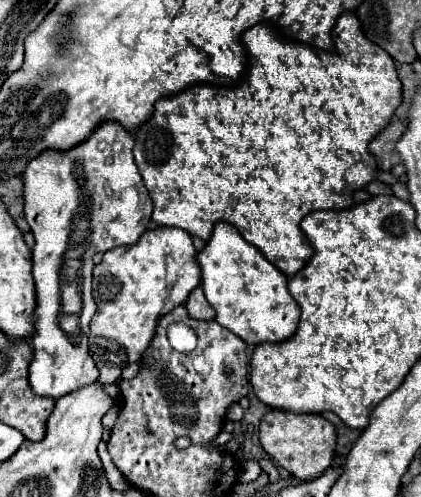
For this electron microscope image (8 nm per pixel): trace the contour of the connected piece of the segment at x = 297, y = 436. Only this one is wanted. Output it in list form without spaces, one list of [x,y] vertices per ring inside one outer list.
[[[273,409],[261,421],[261,445],[265,453],[293,477],[301,481],[313,481],[323,475],[333,463],[337,435],[335,427],[321,415],[295,415],[289,411]]]

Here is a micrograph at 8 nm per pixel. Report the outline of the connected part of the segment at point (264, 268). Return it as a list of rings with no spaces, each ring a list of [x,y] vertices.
[[[217,223],[215,231],[213,231],[211,239],[207,241],[207,245],[203,247],[203,251],[197,253],[197,263],[201,265],[203,293],[205,293],[207,301],[211,303],[211,307],[215,309],[215,313],[217,313],[215,321],[219,321],[221,327],[225,327],[231,333],[235,333],[237,337],[241,337],[247,345],[281,343],[281,341],[289,339],[291,335],[295,335],[301,309],[295,303],[295,299],[291,297],[291,293],[287,291],[287,277],[277,267],[273,267],[257,247],[247,243],[239,235],[239,231],[235,231],[235,227],[231,227],[227,223]]]

